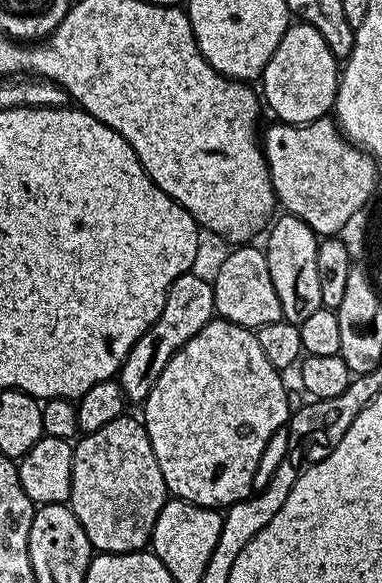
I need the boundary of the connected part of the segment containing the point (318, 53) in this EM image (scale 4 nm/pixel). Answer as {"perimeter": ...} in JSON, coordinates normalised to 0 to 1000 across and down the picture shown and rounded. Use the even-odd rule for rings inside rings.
{"perimeter":[[[785,38],[759,39],[678,132],[691,177],[704,177],[707,189],[725,197],[717,201],[749,216],[817,213],[859,201],[882,172],[885,142],[887,105],[866,93],[856,72],[846,72],[835,51]]]}

